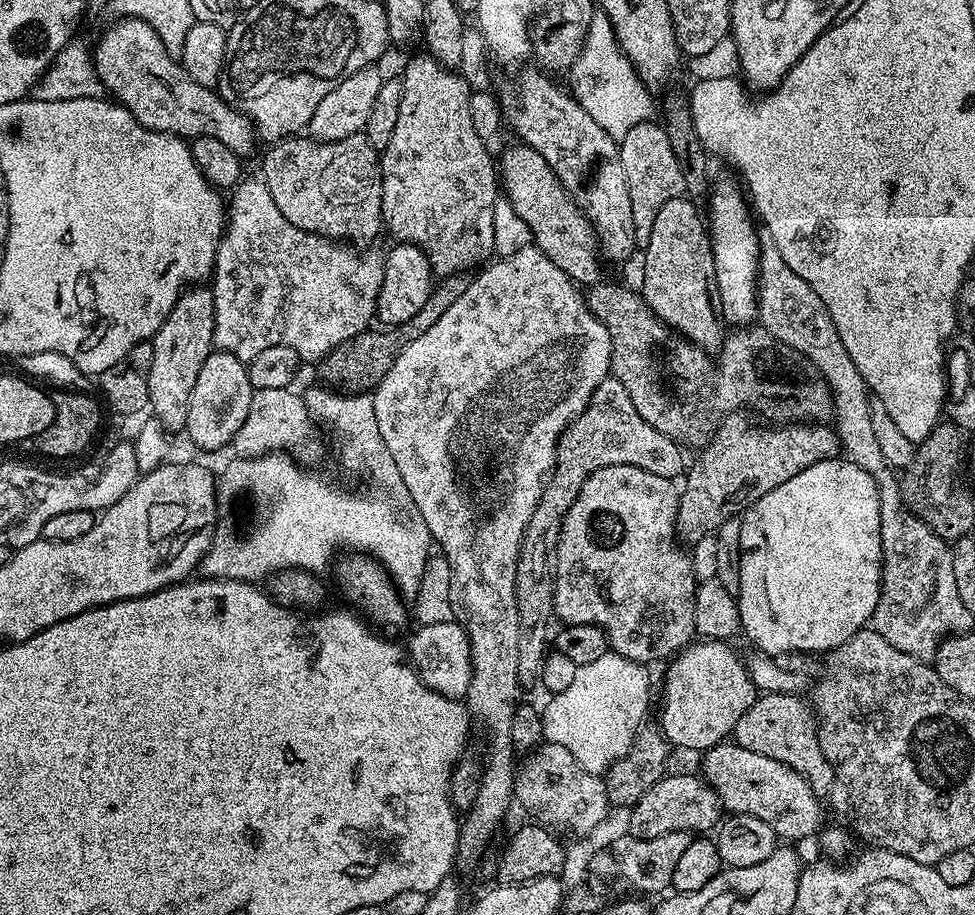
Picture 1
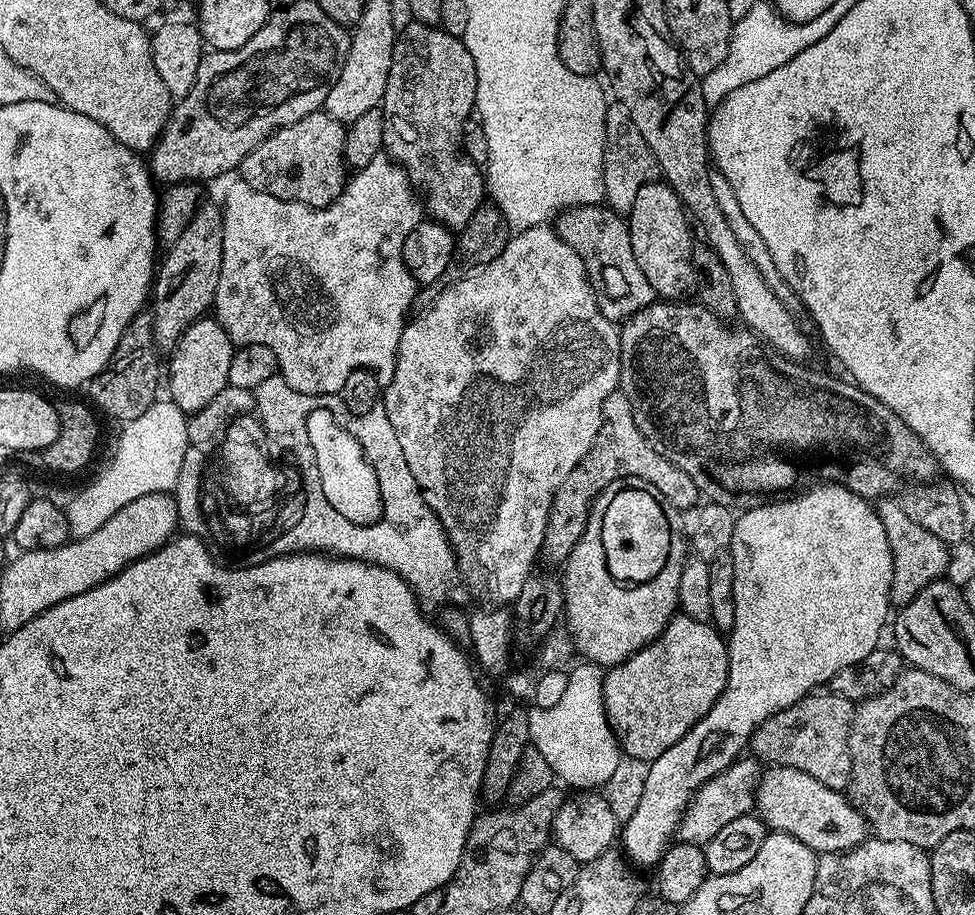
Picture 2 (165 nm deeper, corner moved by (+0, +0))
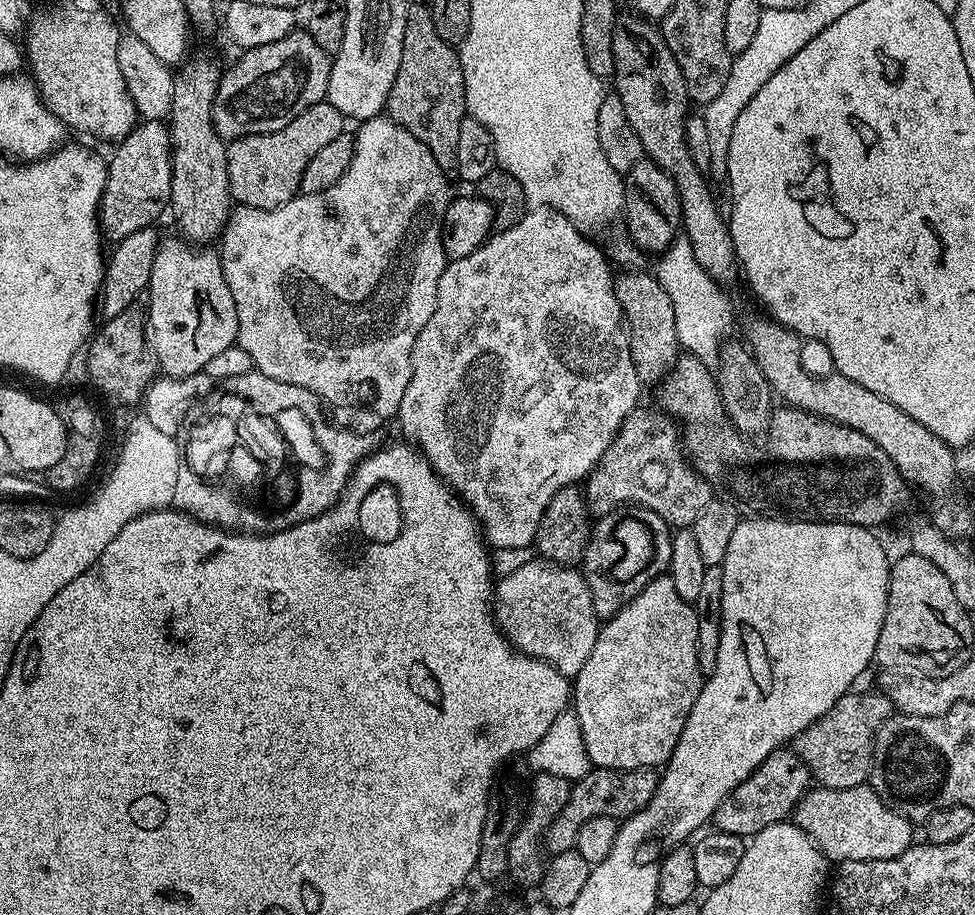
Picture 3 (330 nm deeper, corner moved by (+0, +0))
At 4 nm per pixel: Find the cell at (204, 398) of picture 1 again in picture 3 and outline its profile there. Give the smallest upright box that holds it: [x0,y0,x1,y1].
[146,238,238,376]

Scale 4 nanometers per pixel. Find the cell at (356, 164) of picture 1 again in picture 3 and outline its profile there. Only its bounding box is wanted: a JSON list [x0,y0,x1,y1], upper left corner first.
[226,102,346,208]

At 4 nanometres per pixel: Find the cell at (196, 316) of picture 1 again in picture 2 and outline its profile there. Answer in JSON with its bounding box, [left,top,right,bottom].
[150,203,224,350]

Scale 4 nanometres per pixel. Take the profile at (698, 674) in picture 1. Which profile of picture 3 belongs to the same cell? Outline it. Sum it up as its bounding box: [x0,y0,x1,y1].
[574,575,702,772]

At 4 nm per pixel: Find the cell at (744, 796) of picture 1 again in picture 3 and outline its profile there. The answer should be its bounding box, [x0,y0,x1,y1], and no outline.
[794,783,914,862]

